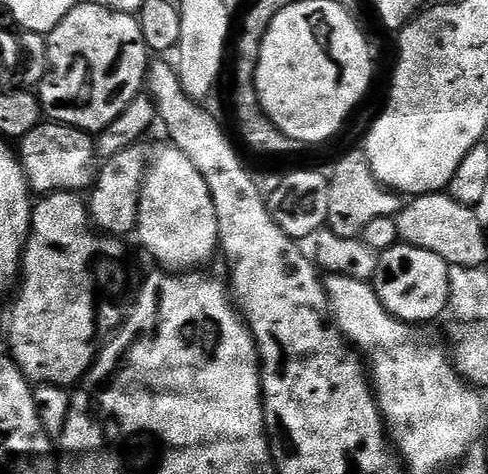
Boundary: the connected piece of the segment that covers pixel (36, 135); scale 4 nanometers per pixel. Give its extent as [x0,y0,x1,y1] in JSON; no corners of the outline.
[16,123,100,197]

